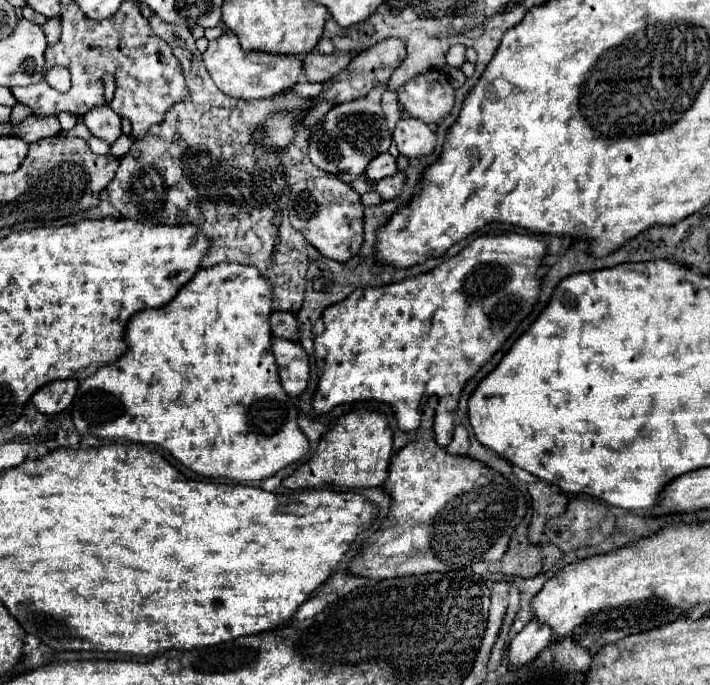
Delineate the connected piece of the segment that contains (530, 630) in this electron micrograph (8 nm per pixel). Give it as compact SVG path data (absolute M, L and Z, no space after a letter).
M532 619L512 641L508 647L510 669L518 669L520 665L532 661L546 645L552 641L552 631L548 625L542 625L538 619Z

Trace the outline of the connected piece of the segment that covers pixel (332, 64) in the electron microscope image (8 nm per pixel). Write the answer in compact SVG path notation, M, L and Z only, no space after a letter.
M318 51L308 53L304 57L306 79L308 81L328 81L328 79L340 75L348 67L352 57L354 57L354 53L330 53L330 55L322 55Z

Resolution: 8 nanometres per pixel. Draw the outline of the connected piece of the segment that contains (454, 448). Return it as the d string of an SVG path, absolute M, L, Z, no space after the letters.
M458 425L458 427L454 429L454 437L452 437L450 445L446 447L446 451L448 451L448 453L454 453L454 455L466 455L466 453L468 453L468 447L470 447L468 431L466 431L462 425Z

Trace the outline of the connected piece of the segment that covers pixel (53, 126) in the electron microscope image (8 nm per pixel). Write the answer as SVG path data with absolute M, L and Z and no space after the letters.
M32 115L32 117L24 119L22 123L8 127L8 135L22 137L26 143L34 143L38 139L54 137L58 133L60 133L58 117L38 117L38 115Z

